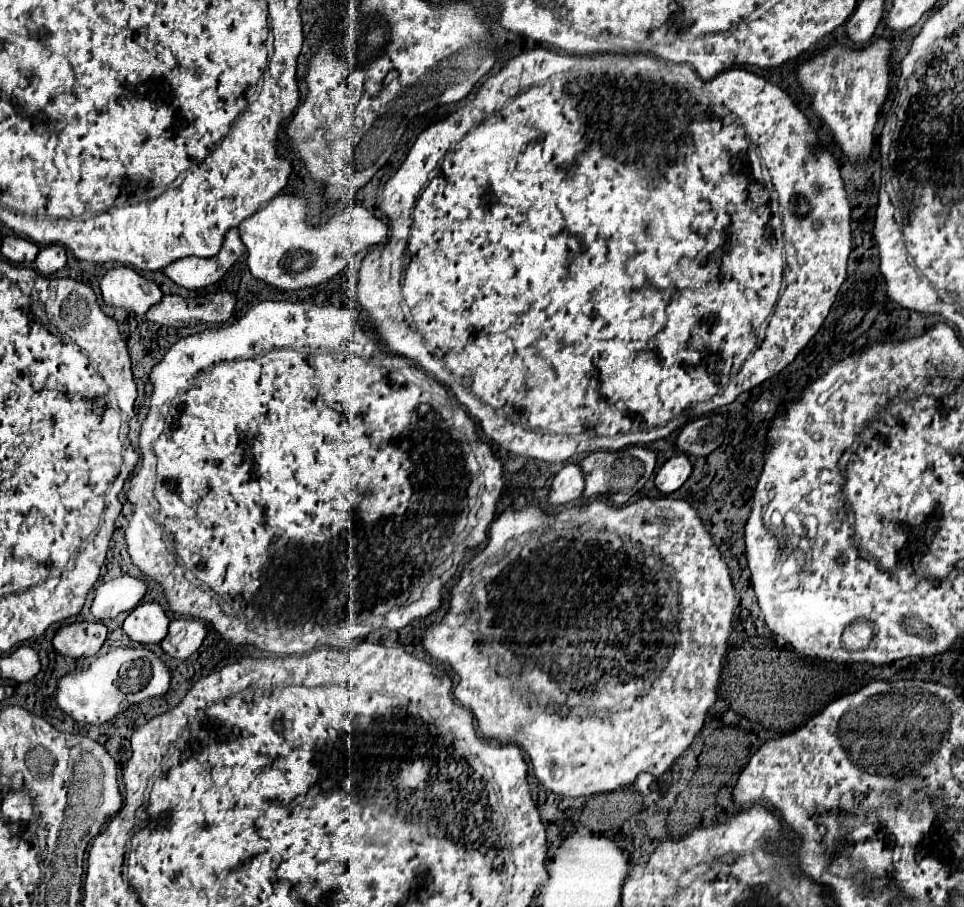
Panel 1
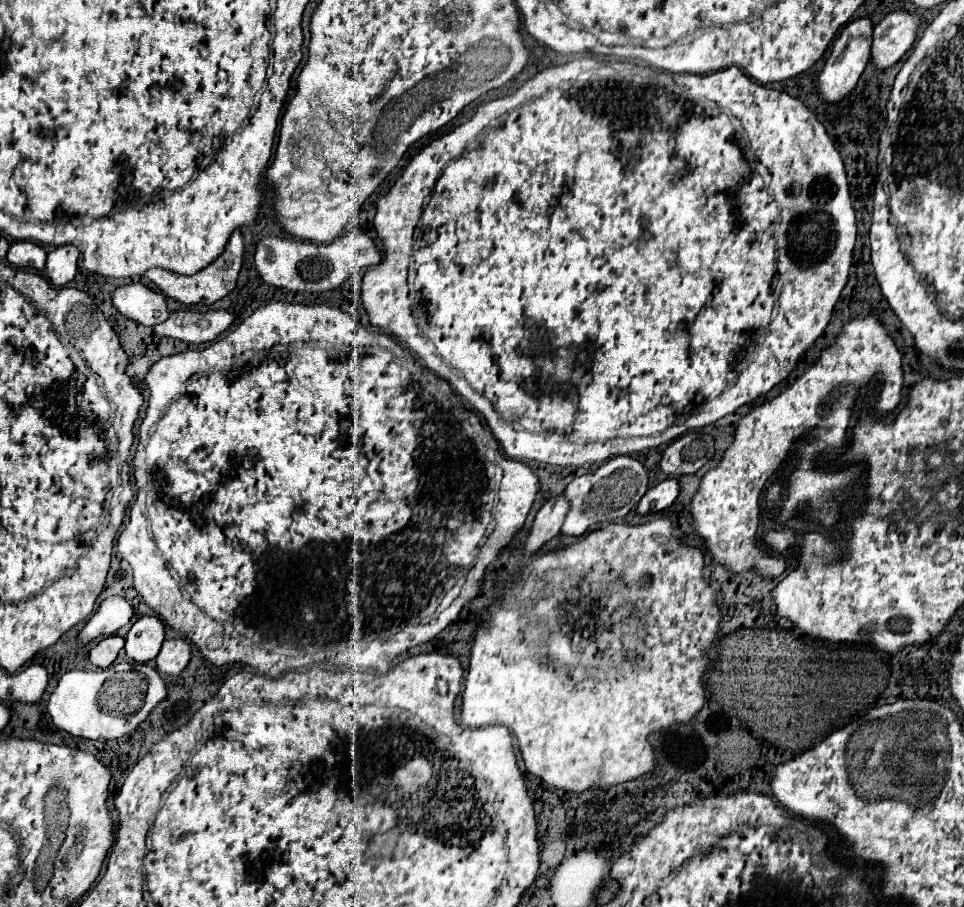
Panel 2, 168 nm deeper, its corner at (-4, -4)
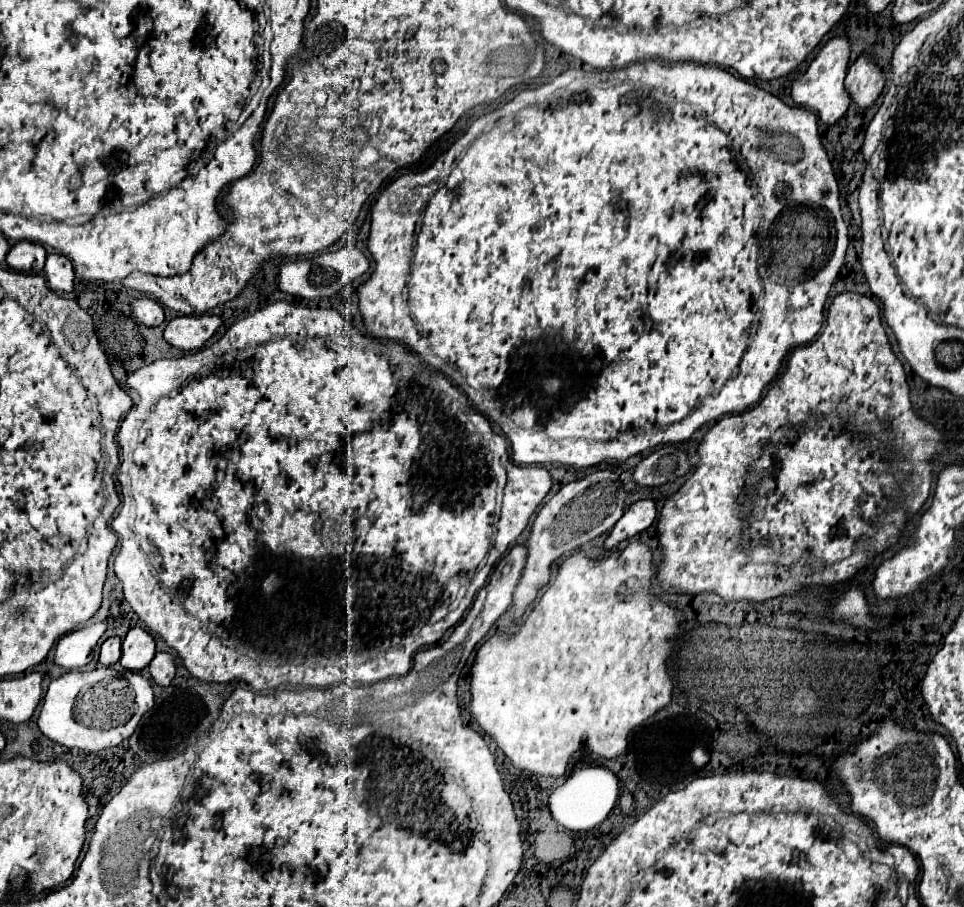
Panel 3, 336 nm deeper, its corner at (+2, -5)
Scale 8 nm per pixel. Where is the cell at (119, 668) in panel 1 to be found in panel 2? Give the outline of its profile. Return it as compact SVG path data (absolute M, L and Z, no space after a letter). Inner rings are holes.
M126 661L106 669L64 673L48 699L48 713L60 731L90 741L106 741L130 735L162 699L166 699L166 685L158 671L148 663Z

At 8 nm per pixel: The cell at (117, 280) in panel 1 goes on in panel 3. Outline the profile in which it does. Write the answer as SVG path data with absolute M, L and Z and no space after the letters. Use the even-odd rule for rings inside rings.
M136 298L130 302L134 318L144 326L160 326L164 322L164 310L158 302L150 298Z

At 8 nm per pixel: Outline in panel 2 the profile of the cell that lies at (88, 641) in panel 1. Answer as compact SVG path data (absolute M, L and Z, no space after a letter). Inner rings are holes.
M110 635L106 639L102 639L96 647L92 647L90 651L90 661L96 665L96 667L108 667L112 661L116 661L120 649L124 647L124 639L118 637L118 635Z

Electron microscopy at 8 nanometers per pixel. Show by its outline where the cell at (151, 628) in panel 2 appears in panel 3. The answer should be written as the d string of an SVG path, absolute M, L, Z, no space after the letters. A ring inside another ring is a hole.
M132 628L128 630L124 642L122 642L122 658L120 664L128 670L142 670L150 664L150 660L154 658L156 650L154 650L154 638L142 630L142 628Z

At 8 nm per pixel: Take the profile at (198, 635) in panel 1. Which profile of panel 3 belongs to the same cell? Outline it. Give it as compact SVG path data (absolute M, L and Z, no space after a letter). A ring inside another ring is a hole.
M158 652L154 656L154 660L148 666L150 676L156 684L160 686L168 686L176 674L176 664L174 664L174 656L170 652Z

